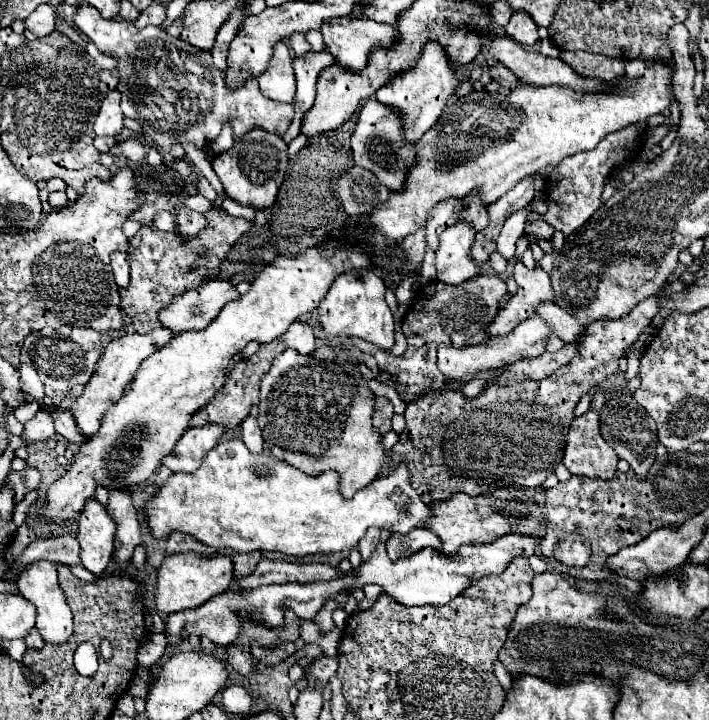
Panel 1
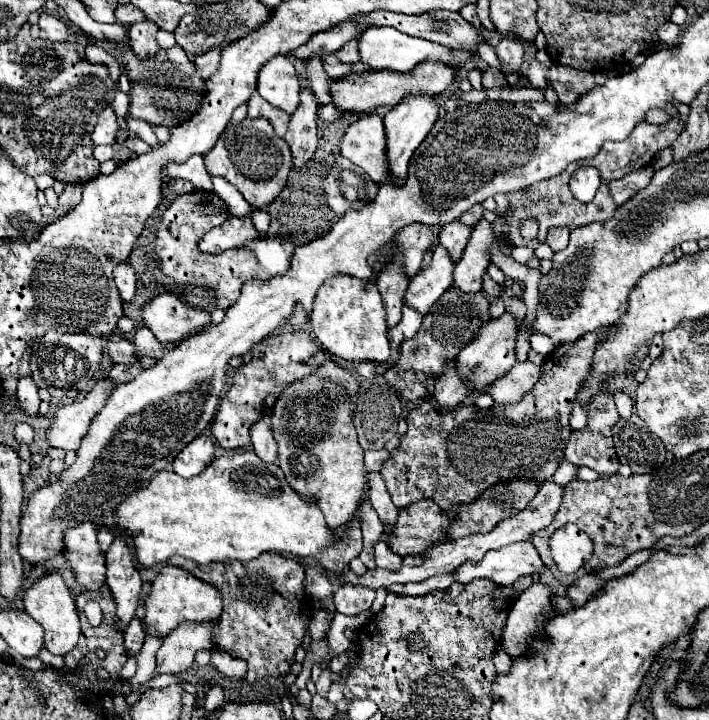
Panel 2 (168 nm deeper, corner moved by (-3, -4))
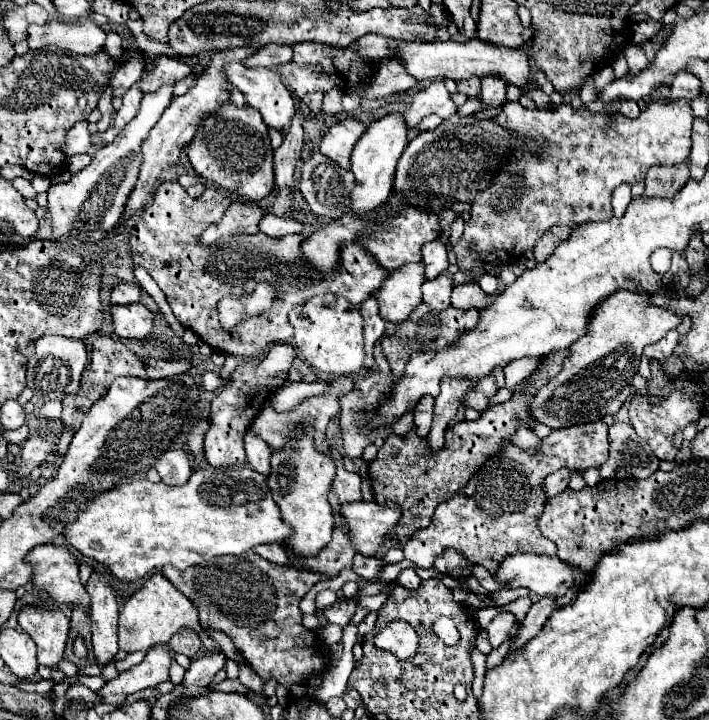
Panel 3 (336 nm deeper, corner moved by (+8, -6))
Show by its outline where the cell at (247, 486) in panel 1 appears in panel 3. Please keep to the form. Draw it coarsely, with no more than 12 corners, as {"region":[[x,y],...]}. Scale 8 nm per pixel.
{"region":[[265,476],[97,494],[65,540],[123,582],[283,542]]}

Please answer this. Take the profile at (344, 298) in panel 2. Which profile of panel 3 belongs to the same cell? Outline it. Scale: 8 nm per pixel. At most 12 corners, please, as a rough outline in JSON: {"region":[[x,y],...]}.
{"region":[[335,294],[289,312],[299,356],[331,376],[363,368],[363,318]]}

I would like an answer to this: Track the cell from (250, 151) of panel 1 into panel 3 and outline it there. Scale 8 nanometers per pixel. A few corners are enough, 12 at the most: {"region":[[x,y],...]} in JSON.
{"region":[[231,100],[187,156],[201,178],[251,202],[275,186],[269,130]]}

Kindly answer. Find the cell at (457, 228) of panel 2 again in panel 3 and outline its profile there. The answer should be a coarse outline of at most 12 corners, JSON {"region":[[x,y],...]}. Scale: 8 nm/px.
{"region":[[427,242],[421,250],[425,280],[433,280],[449,266],[447,246]]}

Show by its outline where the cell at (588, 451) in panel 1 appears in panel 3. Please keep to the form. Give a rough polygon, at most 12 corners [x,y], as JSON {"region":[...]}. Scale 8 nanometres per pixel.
{"region":[[603,420],[503,446],[435,508],[405,558],[453,548],[495,574],[519,552],[555,556],[529,500],[553,470],[607,462]]}

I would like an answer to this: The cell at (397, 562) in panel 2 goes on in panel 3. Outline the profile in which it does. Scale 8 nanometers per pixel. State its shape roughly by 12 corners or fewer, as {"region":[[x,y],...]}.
{"region":[[361,554],[353,558],[353,570],[363,580],[375,580],[381,564]]}

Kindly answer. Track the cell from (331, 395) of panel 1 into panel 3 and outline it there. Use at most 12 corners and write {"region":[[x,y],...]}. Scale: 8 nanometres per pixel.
{"region":[[301,434],[273,452],[267,484],[293,556],[329,544],[335,466]]}

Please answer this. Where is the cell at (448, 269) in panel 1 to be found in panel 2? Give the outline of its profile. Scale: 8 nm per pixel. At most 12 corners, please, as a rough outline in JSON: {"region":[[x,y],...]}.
{"region":[[438,244],[404,302],[426,314],[454,284],[454,260]]}

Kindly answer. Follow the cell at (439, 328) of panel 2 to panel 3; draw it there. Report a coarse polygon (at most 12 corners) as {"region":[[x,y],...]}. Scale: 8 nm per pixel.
{"region":[[419,304],[381,340],[395,382],[415,350],[475,328],[479,310]]}

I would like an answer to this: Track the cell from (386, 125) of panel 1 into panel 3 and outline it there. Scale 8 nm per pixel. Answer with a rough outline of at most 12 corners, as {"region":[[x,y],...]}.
{"region":[[355,118],[333,124],[319,150],[349,170],[349,156],[365,132]]}

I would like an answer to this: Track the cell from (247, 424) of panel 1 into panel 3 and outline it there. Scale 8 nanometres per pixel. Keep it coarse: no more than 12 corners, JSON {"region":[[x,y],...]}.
{"region":[[245,434],[245,452],[247,462],[255,472],[269,474],[271,450]]}

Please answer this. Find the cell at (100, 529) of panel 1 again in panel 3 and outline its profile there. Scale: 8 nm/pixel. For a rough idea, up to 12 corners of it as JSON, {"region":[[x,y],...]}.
{"region":[[35,546],[41,606],[89,608],[79,564],[65,546]]}

